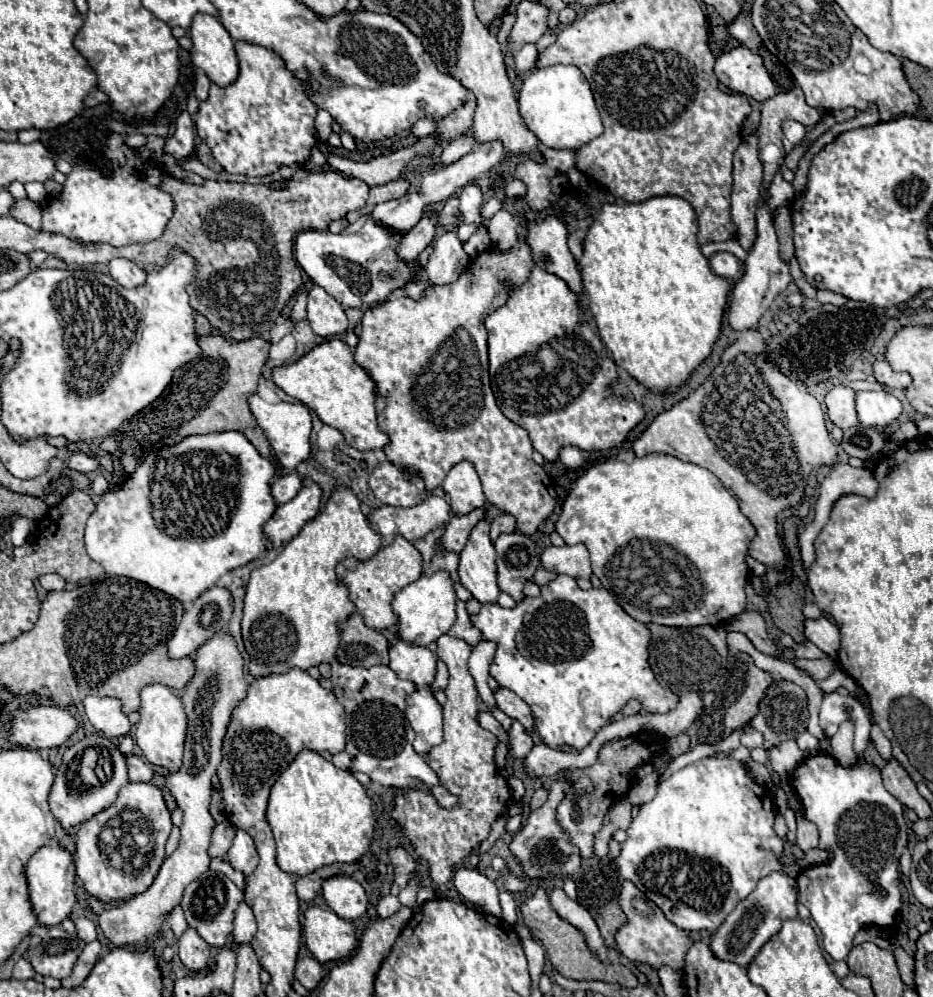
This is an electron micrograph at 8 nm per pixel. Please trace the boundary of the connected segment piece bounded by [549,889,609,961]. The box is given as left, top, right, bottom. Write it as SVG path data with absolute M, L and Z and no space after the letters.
M555 889L549 899L551 899L553 909L559 913L559 917L563 917L565 921L569 921L569 923L575 925L577 929L581 929L583 935L587 937L589 947L599 955L601 961L607 961L607 959L609 959L609 957L607 957L609 949L605 947L605 943L603 943L603 939L601 939L601 935L599 935L599 931L597 931L597 923L595 923L593 917L587 913L587 909L581 907L577 901L571 901L571 899L563 893L563 889Z

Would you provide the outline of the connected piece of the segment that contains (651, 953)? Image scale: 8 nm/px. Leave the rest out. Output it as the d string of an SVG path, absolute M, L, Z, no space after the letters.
M623 881L623 889L621 889L621 895L619 895L619 905L627 915L627 925L621 927L615 935L619 951L627 959L647 963L655 969L659 969L661 965L669 965L669 967L681 971L683 965L685 965L685 955L687 955L689 947L693 945L687 931L683 931L677 925L673 925L671 921L667 921L663 911L651 899L647 899L645 893L639 887L635 887L631 881Z

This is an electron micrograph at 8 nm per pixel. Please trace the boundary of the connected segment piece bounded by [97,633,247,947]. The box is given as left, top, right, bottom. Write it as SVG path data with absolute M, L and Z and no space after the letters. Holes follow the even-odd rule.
M217 633L213 639L203 643L195 653L195 675L187 683L185 693L181 697L185 705L185 713L189 717L183 767L175 775L169 775L167 779L169 791L173 793L177 805L185 813L179 847L173 855L169 855L163 861L159 875L155 877L153 885L145 893L129 899L119 907L107 909L97 915L97 923L105 939L115 947L145 945L147 941L157 939L163 933L163 923L167 921L169 913L181 903L181 895L185 887L209 869L211 859L207 855L207 847L211 841L211 831L215 827L215 819L209 813L211 791L213 791L211 779L221 763L223 737L225 737L233 707L237 707L237 703L247 695L247 681L245 681L243 669L245 669L245 661L237 651L235 641L227 633ZM203 697L209 701L209 711L207 711L207 721L199 725L195 721L195 705L201 703Z

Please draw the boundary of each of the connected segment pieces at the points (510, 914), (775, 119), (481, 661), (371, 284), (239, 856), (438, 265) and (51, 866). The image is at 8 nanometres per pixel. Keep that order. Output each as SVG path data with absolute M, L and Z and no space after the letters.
M503 891L499 895L501 899L501 917L507 921L507 923L515 923L517 921L517 905L515 905L515 899L511 897L509 891Z
M799 87L775 95L767 99L761 107L761 123L757 129L759 147L765 147L767 143L775 143L775 135L781 137L783 121L795 119L803 123L807 129L811 129L819 121L819 117L821 117L819 111L805 103L803 91Z
M481 641L471 657L469 657L469 671L477 683L477 691L479 691L479 697L493 709L495 707L495 699L493 699L493 691L489 689L487 685L487 679L489 679L489 665L493 661L493 655L495 655L495 649L497 649L497 643L495 641Z
M373 217L365 221L361 231L357 233L339 233L333 235L329 231L303 231L297 235L295 241L295 259L301 265L301 269L309 275L311 281L315 281L319 287L323 287L329 295L333 295L343 307L361 307L361 305L381 305L387 301L389 295L393 295L397 289L403 289L405 283L413 281L421 267L417 261L405 263L397 257L397 247L403 239L403 233L393 231L391 227L385 227L377 223Z
M237 829L237 835L227 853L227 859L233 865L233 869L243 871L245 875L253 873L253 869L257 867L257 849L253 843L253 837L247 831Z
M447 231L435 241L435 251L431 253L425 271L431 283L447 285L455 283L459 275L467 269L467 265L469 265L469 255L463 251L457 233Z
M43 845L27 863L27 879L29 879L29 895L33 909L39 917L39 923L45 927L59 925L63 919L69 917L73 905L77 903L75 897L75 861L71 851L61 845Z

